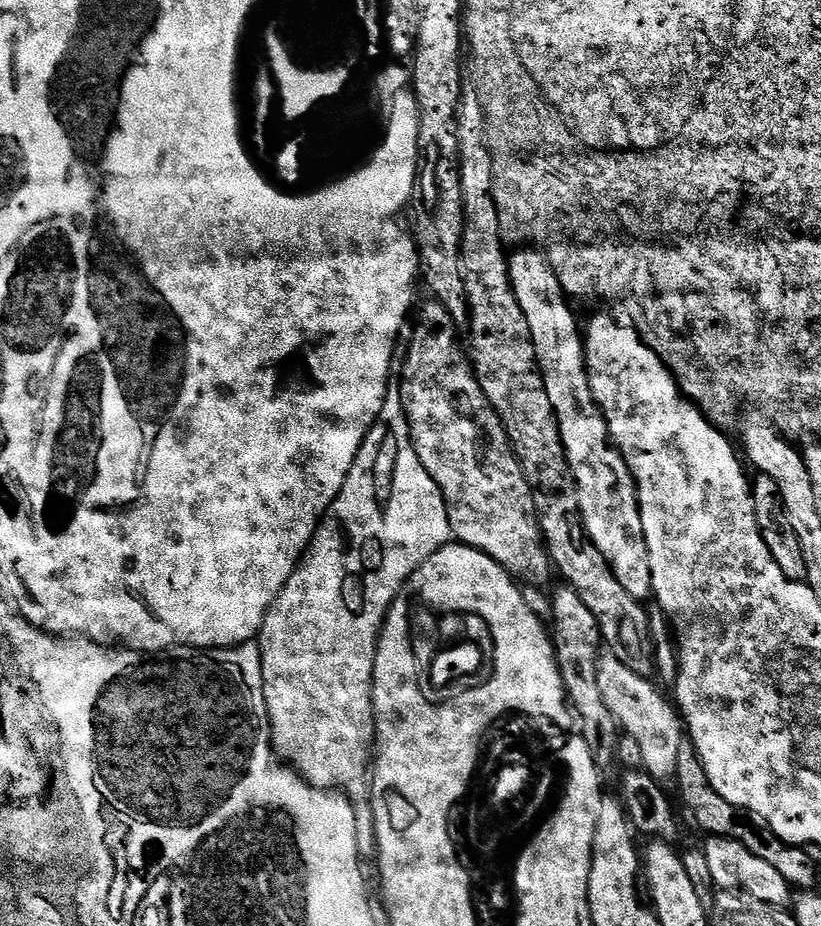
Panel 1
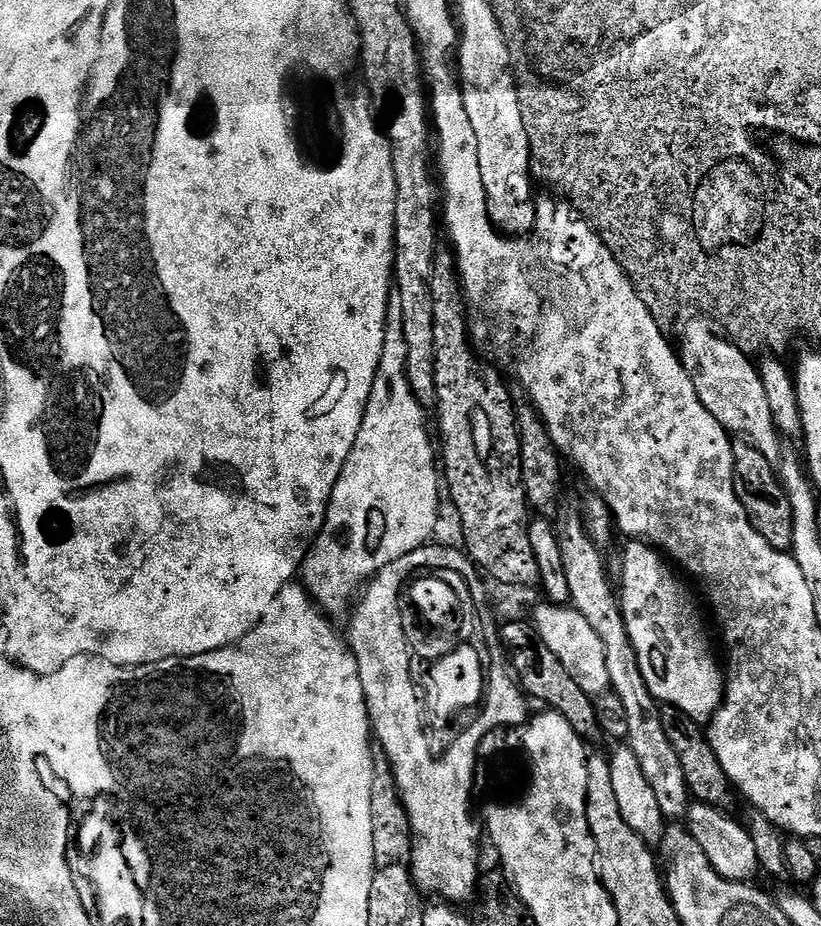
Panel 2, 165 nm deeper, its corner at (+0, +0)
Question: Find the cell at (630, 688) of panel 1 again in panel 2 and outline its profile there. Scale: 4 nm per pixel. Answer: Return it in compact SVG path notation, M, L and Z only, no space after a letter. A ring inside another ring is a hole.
M551 602L539 603L532 612L532 625L540 641L560 660L574 683L588 696L597 698L611 689L602 638L598 637L591 629L590 622L583 618L582 614L578 614L576 609Z

